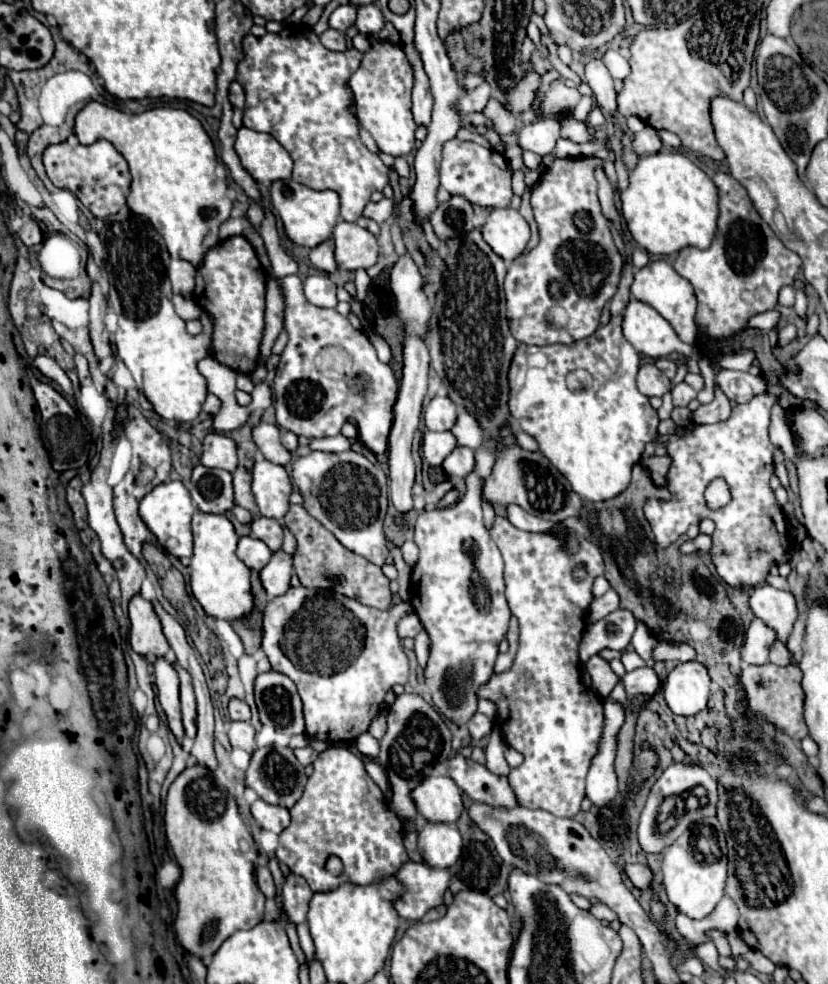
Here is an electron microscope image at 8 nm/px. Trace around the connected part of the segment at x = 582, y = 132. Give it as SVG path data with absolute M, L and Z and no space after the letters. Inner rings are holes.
M570 110L564 112L564 124L562 124L562 132L560 132L562 138L566 140L572 140L572 142L590 142L590 134L588 134L588 128L584 122L576 122L572 116L570 116Z

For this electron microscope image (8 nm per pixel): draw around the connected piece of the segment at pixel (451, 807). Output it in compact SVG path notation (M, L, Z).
M430 776L412 792L418 812L434 824L456 824L464 812L462 792L448 776Z

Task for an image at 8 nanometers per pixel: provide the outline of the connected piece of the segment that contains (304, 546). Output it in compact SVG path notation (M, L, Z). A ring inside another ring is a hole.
M290 504L284 524L290 528L290 532L296 536L296 552L294 552L294 572L300 578L300 584L304 588L320 588L320 590L332 590L336 594L354 598L366 606L388 610L392 602L392 592L388 588L388 578L384 576L382 568L368 562L366 558L350 552L344 548L332 532L328 532L318 520L314 520L300 504Z

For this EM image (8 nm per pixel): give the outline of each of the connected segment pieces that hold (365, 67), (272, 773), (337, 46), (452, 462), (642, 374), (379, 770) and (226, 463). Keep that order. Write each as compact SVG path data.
M376 40L364 52L360 68L350 76L358 120L372 134L378 148L390 156L406 156L414 148L416 124L410 112L410 94L414 88L414 70L406 52L386 40Z
M280 746L258 748L252 754L250 766L246 770L246 786L252 788L268 804L292 808L300 800L304 786L306 786L304 766L296 760L296 756L292 754L292 748L280 748Z
M328 28L322 36L320 36L320 42L332 50L332 52L344 52L346 50L346 38L342 32L336 32L332 28Z
M456 448L444 462L442 462L442 468L446 470L448 476L452 478L466 478L472 470L474 470L474 450L470 448Z
M644 364L638 372L638 390L644 396L664 396L670 390L670 378L654 364Z
M366 760L366 772L368 772L368 776L378 784L378 788L386 794L386 792L388 792L388 778L386 778L384 768L378 766L378 764L372 762L372 760Z
M212 432L204 438L204 448L202 448L202 458L200 462L206 468L220 468L234 472L238 466L238 456L236 456L236 444L232 438Z

